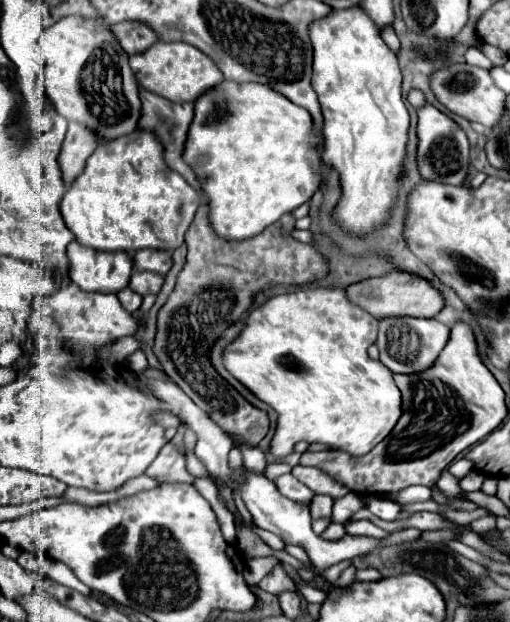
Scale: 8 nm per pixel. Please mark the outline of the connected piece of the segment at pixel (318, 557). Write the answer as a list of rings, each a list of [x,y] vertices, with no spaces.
[[[245,470],[247,474],[247,482],[243,484],[241,488],[241,496],[247,504],[247,510],[251,512],[255,524],[263,530],[269,530],[273,534],[277,534],[285,544],[293,544],[293,546],[301,546],[309,560],[319,568],[319,570],[325,570],[341,560],[353,560],[355,556],[363,556],[375,548],[383,548],[383,546],[389,546],[389,544],[399,544],[399,542],[407,542],[407,540],[417,540],[421,536],[421,530],[417,528],[407,528],[407,530],[401,530],[401,532],[393,532],[389,538],[385,540],[377,540],[377,538],[367,538],[367,536],[347,536],[347,538],[341,538],[337,542],[327,542],[323,538],[319,538],[313,530],[311,530],[311,514],[309,514],[309,502],[295,502],[295,500],[289,500],[285,496],[281,496],[281,492],[277,490],[277,486],[263,478],[263,476],[257,476],[249,470]]]

